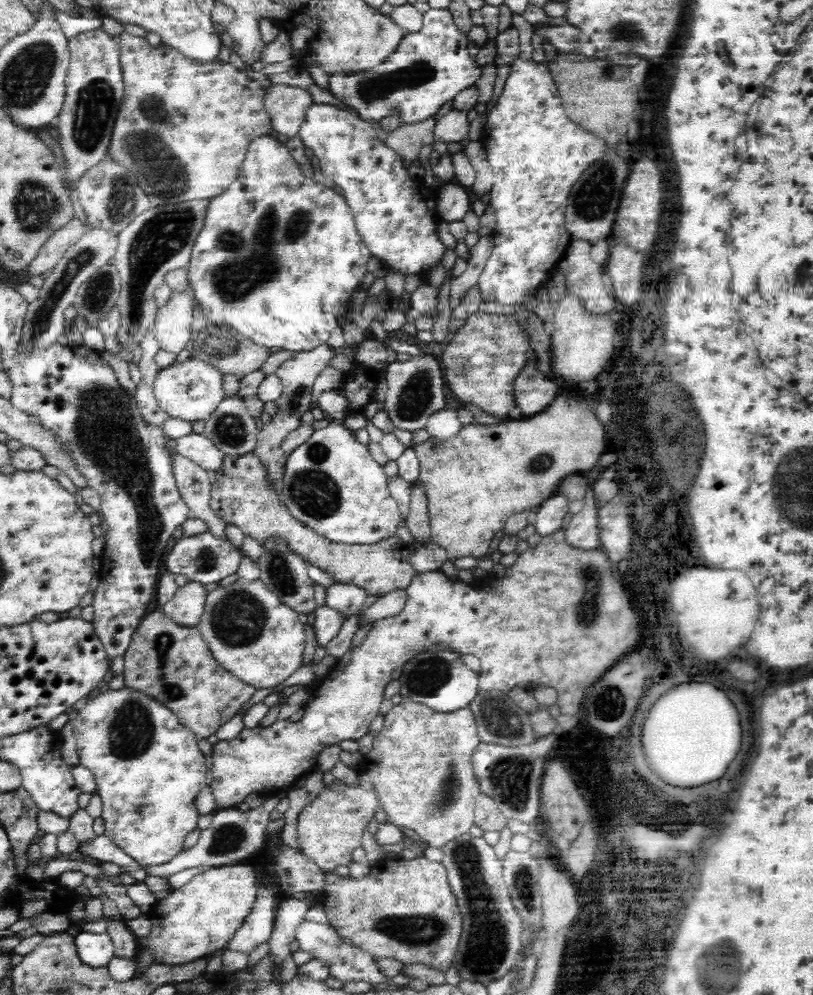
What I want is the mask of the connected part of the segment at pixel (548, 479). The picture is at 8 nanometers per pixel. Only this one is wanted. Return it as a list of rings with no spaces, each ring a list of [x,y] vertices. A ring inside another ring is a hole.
[[[560,396],[560,398],[555,398],[540,414],[531,416],[530,420],[524,420],[523,418],[511,419],[508,422],[496,424],[480,424],[472,421],[470,424],[461,424],[460,430],[458,430],[458,434],[454,438],[438,440],[433,436],[429,436],[426,441],[416,443],[411,448],[414,449],[416,457],[418,457],[418,479],[416,484],[424,487],[426,493],[426,509],[428,509],[428,518],[430,519],[431,541],[447,550],[448,559],[464,558],[464,556],[473,556],[479,559],[479,557],[488,552],[492,538],[496,536],[496,532],[500,532],[504,528],[505,522],[512,515],[530,511],[534,506],[540,507],[545,500],[558,494],[560,480],[566,474],[590,470],[596,464],[606,446],[604,446],[604,428],[596,420],[594,412],[590,410],[588,398],[586,396],[576,396],[576,398],[572,398],[572,396]]]

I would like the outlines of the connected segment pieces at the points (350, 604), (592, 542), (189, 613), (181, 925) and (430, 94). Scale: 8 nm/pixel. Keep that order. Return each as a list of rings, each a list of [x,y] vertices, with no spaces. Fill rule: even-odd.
[[[336,582],[326,588],[324,605],[333,608],[342,617],[349,619],[352,615],[356,615],[359,612],[366,597],[364,589],[353,584]]]
[[[592,488],[586,490],[586,503],[584,508],[573,515],[564,531],[564,540],[568,545],[582,550],[600,548],[598,528],[598,508],[600,504],[592,494]]]
[[[190,580],[176,590],[175,595],[163,606],[163,613],[180,626],[196,627],[205,609],[207,594],[204,584]]]
[[[247,862],[201,869],[185,886],[169,892],[151,908],[148,917],[152,921],[152,932],[144,938],[137,938],[138,947],[149,948],[150,953],[154,953],[156,957],[156,964],[160,965],[184,965],[225,948],[250,914],[257,899],[259,888],[256,869],[254,863]]]
[[[430,8],[422,16],[422,28],[418,32],[404,31],[396,50],[380,64],[368,69],[354,70],[349,74],[328,72],[328,90],[326,91],[336,100],[340,100],[343,108],[356,112],[362,120],[380,122],[386,115],[398,115],[400,124],[420,123],[432,117],[446,102],[478,80],[482,67],[470,58],[468,44],[466,33],[457,26],[448,8]]]

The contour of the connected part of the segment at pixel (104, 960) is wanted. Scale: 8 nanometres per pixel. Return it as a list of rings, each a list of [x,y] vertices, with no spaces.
[[[72,928],[77,954],[81,962],[94,967],[106,967],[114,958],[113,942],[107,932],[90,932]]]

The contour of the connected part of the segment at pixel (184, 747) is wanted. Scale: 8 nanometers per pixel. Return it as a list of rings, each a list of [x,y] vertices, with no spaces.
[[[126,687],[96,692],[78,712],[73,726],[79,764],[92,773],[96,784],[92,794],[97,794],[102,803],[103,834],[141,867],[172,860],[186,836],[198,828],[200,815],[194,801],[210,779],[203,752],[197,746],[199,740],[165,705],[146,693]]]

